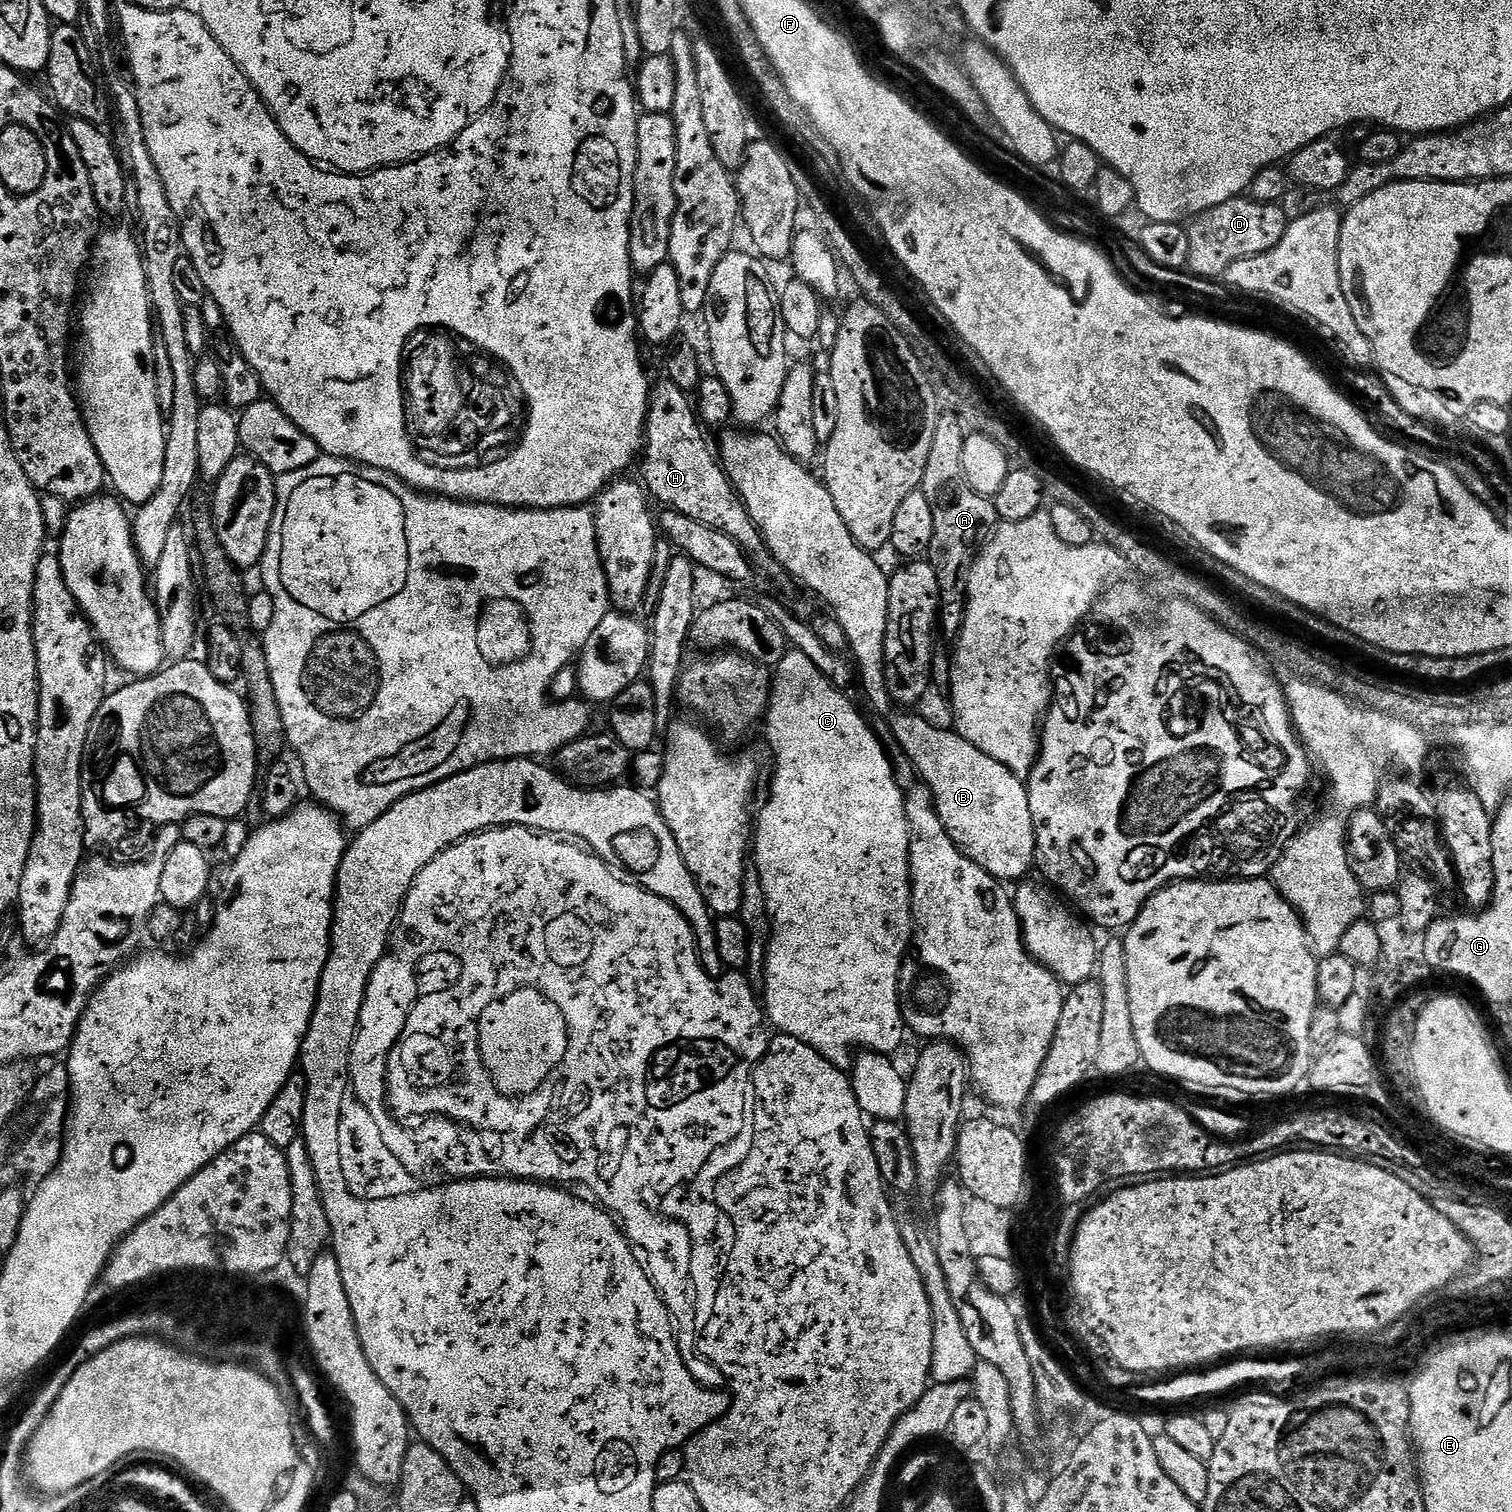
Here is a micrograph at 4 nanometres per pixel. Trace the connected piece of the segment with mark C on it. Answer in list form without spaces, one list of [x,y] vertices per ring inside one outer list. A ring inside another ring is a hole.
[[[792,650],[784,656],[779,665],[774,668],[776,674],[776,681],[771,681],[770,695],[766,701],[766,720],[768,716],[768,748],[772,751],[772,793],[768,796],[768,801],[760,808],[760,817],[755,817],[754,820],[754,859],[757,864],[758,872],[761,875],[762,890],[765,892],[765,906],[767,908],[767,915],[770,921],[770,935],[767,937],[767,965],[766,971],[763,974],[762,986],[764,986],[764,1000],[762,996],[762,1004],[766,1009],[766,1016],[768,1020],[772,1020],[780,1031],[786,1035],[792,1036],[794,1039],[801,1040],[814,1049],[816,1052],[821,1052],[830,1063],[835,1064],[837,1068],[844,1070],[849,1067],[850,1055],[848,1051],[857,1044],[857,1049],[868,1049],[881,1054],[892,1054],[892,1051],[900,1044],[900,1028],[902,1029],[902,1013],[900,1010],[900,965],[906,955],[906,942],[911,941],[913,929],[910,927],[912,924],[912,913],[910,911],[910,884],[906,879],[906,868],[903,863],[900,864],[896,860],[888,860],[881,868],[864,868],[860,872],[860,876],[844,877],[844,839],[848,836],[848,804],[854,811],[868,812],[871,808],[896,808],[896,810],[903,809],[904,806],[904,792],[896,784],[896,778],[892,770],[892,761],[888,759],[888,753],[885,745],[882,743],[881,737],[877,736],[872,730],[872,725],[866,719],[860,717],[860,712],[854,705],[848,701],[849,697],[840,689],[836,688],[833,684],[825,678],[818,670],[818,666],[814,666],[814,662],[810,662],[810,658],[806,658],[806,654],[802,654],[799,650]]]

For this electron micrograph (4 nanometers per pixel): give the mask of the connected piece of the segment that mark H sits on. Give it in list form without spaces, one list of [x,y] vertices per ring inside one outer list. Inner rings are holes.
[[[664,378],[661,379],[661,384],[651,389],[650,395],[648,397],[648,413],[646,414],[646,427],[644,429],[644,447],[642,449],[642,455],[638,460],[638,468],[640,464],[640,476],[639,479],[642,481],[643,487],[646,489],[647,495],[651,497],[653,501],[657,500],[658,503],[664,504],[660,506],[667,506],[673,512],[681,512],[686,514],[686,518],[694,518],[694,522],[698,522],[702,526],[710,526],[714,530],[718,530],[722,534],[726,534],[734,542],[738,542],[738,546],[742,549],[747,556],[750,557],[751,563],[755,565],[757,569],[760,568],[764,571],[764,576],[768,580],[776,580],[779,576],[783,577],[785,575],[784,568],[781,566],[776,559],[772,557],[772,553],[769,552],[767,544],[764,541],[763,534],[756,528],[754,522],[750,518],[750,514],[747,512],[747,506],[744,505],[743,501],[740,499],[739,493],[736,492],[735,486],[728,480],[727,474],[724,472],[724,469],[721,468],[721,462],[714,455],[714,448],[708,445],[708,440],[704,437],[704,432],[706,433],[705,425],[702,423],[695,407],[694,400],[689,393],[684,392],[682,389],[679,389],[678,386],[674,384],[670,379]]]

